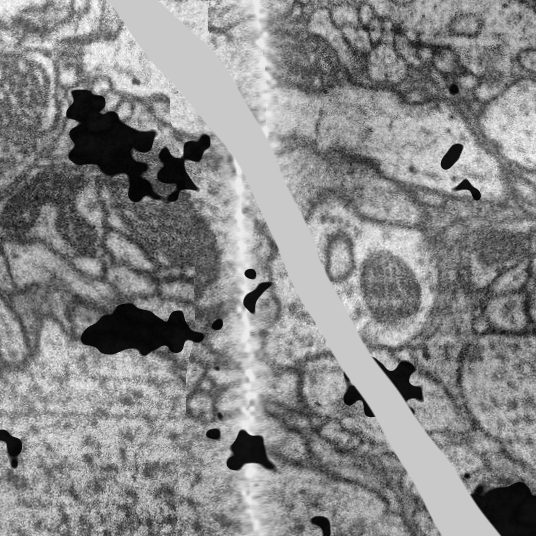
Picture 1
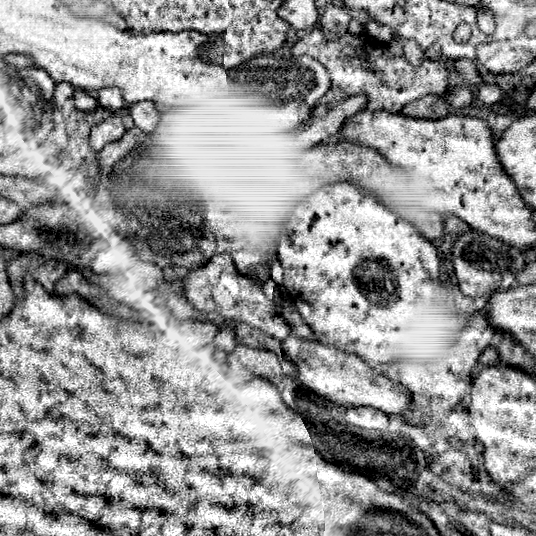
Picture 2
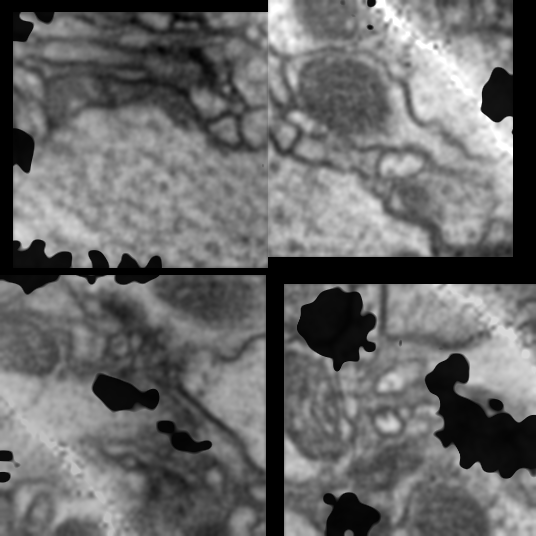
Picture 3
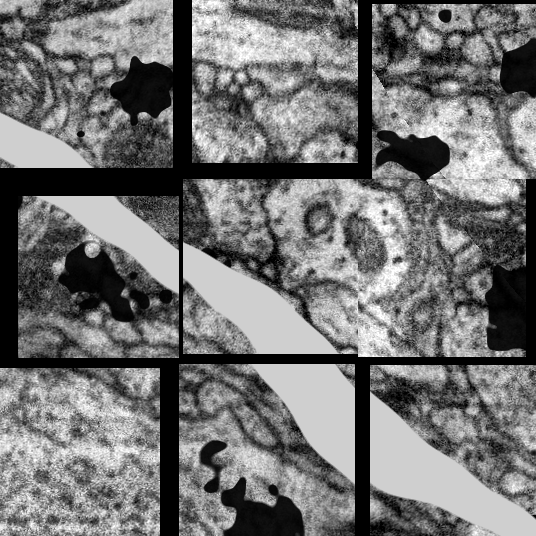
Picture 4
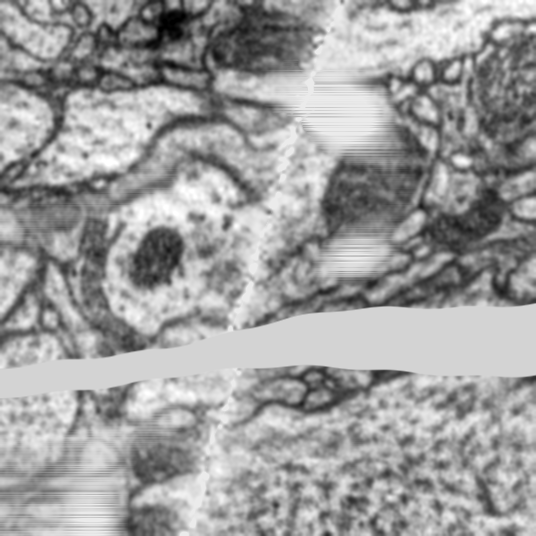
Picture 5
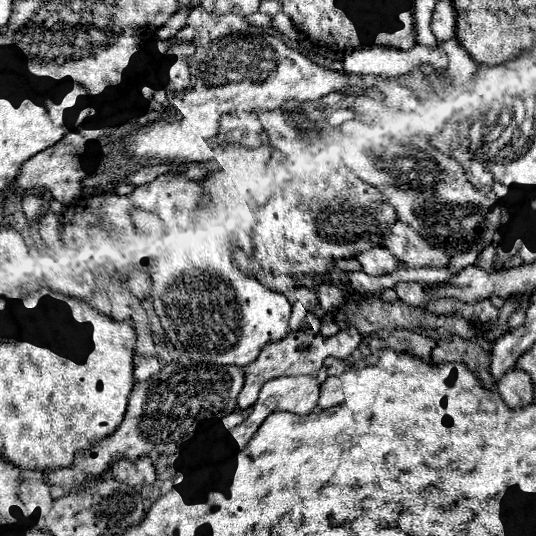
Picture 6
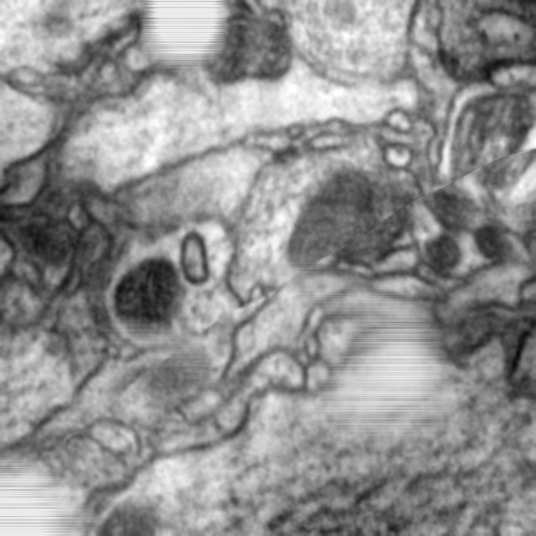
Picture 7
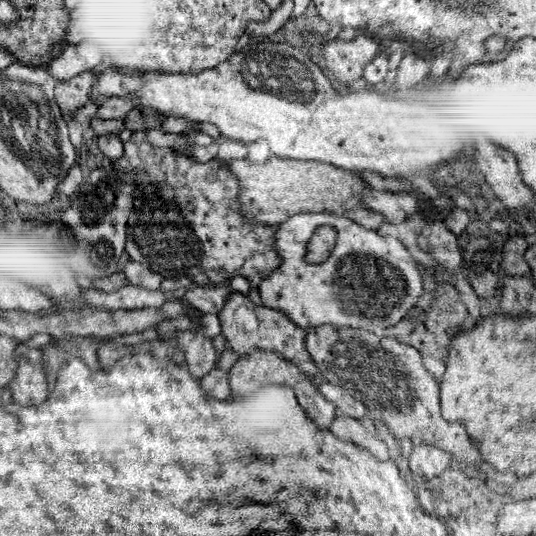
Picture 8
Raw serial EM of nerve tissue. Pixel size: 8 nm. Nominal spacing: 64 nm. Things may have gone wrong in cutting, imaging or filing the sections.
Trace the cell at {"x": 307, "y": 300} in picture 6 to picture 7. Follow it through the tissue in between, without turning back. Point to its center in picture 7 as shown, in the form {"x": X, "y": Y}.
{"x": 323, "y": 286}

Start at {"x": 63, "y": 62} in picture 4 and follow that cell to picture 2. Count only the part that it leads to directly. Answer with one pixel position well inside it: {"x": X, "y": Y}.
{"x": 84, "y": 102}

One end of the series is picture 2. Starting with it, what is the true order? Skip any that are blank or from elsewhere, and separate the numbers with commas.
2, 5, 4, 1, 7, 8, 3, 6

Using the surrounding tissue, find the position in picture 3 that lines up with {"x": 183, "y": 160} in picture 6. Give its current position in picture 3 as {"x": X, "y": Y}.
{"x": 76, "y": 434}

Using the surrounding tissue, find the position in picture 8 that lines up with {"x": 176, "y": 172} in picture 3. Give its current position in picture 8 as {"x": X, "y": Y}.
{"x": 164, "y": 438}

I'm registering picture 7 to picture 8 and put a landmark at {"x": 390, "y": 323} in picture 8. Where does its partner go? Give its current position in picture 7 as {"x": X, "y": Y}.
{"x": 128, "y": 339}

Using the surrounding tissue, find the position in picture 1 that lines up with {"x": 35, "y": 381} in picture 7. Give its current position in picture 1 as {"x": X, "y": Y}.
{"x": 494, "y": 389}

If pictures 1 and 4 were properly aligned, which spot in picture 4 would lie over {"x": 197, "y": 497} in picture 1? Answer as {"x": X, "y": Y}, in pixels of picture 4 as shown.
{"x": 198, "y": 497}

